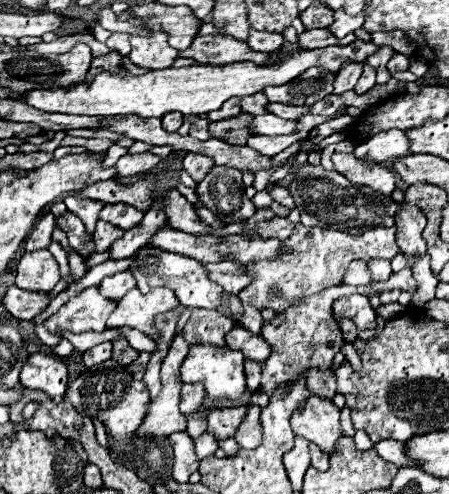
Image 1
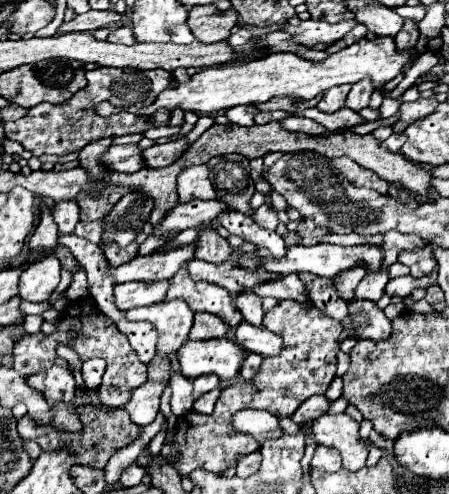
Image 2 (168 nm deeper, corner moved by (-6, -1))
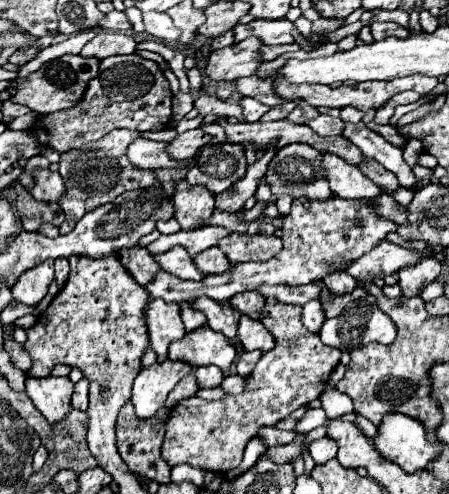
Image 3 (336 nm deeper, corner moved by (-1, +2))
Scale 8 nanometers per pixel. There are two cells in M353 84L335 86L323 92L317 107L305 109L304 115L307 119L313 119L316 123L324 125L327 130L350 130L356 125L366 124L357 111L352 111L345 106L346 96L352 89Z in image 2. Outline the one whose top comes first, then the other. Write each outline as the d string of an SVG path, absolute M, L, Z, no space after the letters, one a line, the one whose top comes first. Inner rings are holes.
M343 84L343 86L335 86L323 92L317 109L325 112L333 112L345 107L346 96L352 89L353 84Z
M348 106L333 112L320 111L317 107L305 109L304 115L307 119L313 119L316 123L324 125L327 130L350 130L356 125L366 124L366 119L363 119L357 111L352 111Z

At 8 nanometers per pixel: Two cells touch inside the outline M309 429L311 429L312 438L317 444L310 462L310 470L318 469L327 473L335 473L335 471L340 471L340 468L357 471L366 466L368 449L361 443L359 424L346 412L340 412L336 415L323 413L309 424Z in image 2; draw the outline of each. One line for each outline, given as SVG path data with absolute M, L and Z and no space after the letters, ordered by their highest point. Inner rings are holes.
M327 412L323 413L318 419L309 424L309 429L311 429L312 438L314 438L317 445L338 450L341 454L342 468L348 471L357 471L366 466L368 449L361 443L359 424L346 412L340 412L336 415Z
M317 445L310 465L310 470L318 469L327 473L335 473L335 471L340 471L340 468L342 468L341 454L337 449Z

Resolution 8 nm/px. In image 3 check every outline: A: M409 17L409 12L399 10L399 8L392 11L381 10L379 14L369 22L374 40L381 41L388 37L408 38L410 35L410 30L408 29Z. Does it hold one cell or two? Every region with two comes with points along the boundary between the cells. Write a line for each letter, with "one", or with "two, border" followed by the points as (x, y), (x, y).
A: two, border (373, 19), (391, 20), (407, 28)

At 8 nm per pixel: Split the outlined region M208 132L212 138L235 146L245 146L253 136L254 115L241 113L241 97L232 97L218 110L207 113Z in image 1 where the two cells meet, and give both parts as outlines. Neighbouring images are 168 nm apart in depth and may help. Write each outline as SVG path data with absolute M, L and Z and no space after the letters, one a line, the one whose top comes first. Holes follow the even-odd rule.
M232 97L229 101L224 102L218 110L213 110L213 113L207 113L207 119L209 122L217 122L238 117L239 114L241 114L241 97Z
M245 113L217 122L209 122L208 132L212 138L223 140L235 146L245 146L247 141L253 136L252 125L254 115Z

